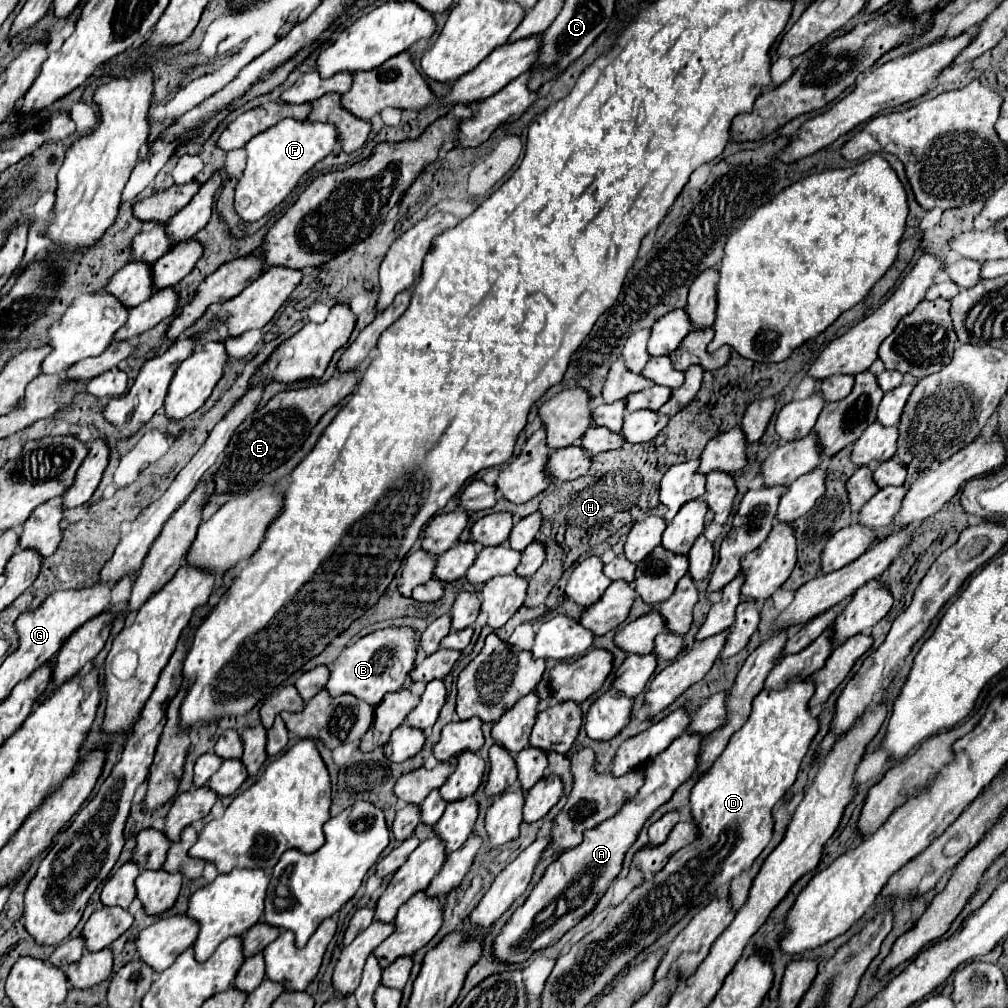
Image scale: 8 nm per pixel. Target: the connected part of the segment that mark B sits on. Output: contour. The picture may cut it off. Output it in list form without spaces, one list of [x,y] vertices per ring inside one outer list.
[[[390,626],[384,630],[376,630],[372,634],[366,634],[364,638],[360,638],[356,644],[352,644],[340,654],[340,658],[332,666],[326,690],[330,692],[330,696],[340,696],[350,692],[354,696],[360,696],[362,700],[368,700],[368,704],[378,706],[384,694],[402,688],[406,676],[414,668],[418,654],[420,654],[420,640],[416,628]]]

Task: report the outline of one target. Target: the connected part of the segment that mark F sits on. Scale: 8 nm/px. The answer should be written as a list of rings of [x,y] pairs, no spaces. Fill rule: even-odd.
[[[284,118],[266,132],[254,136],[246,144],[248,162],[236,186],[236,212],[246,222],[256,222],[274,210],[298,184],[298,180],[312,170],[320,160],[340,146],[338,128],[328,122],[310,122]]]

